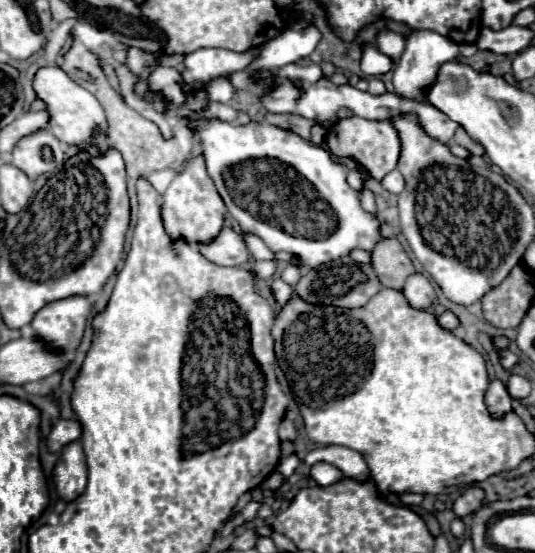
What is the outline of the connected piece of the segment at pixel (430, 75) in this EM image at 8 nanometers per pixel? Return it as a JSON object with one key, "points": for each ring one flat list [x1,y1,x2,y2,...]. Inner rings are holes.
{"points":[[416,30,416,32,412,32,406,38,406,50,404,50,400,62,394,66,394,76,392,76,394,94,400,96,400,98,426,102,426,90,436,82,440,66,444,62,458,60,458,56,460,56,458,44,452,42,450,38,444,38,438,32,430,32,430,30,422,30,422,32]]}

